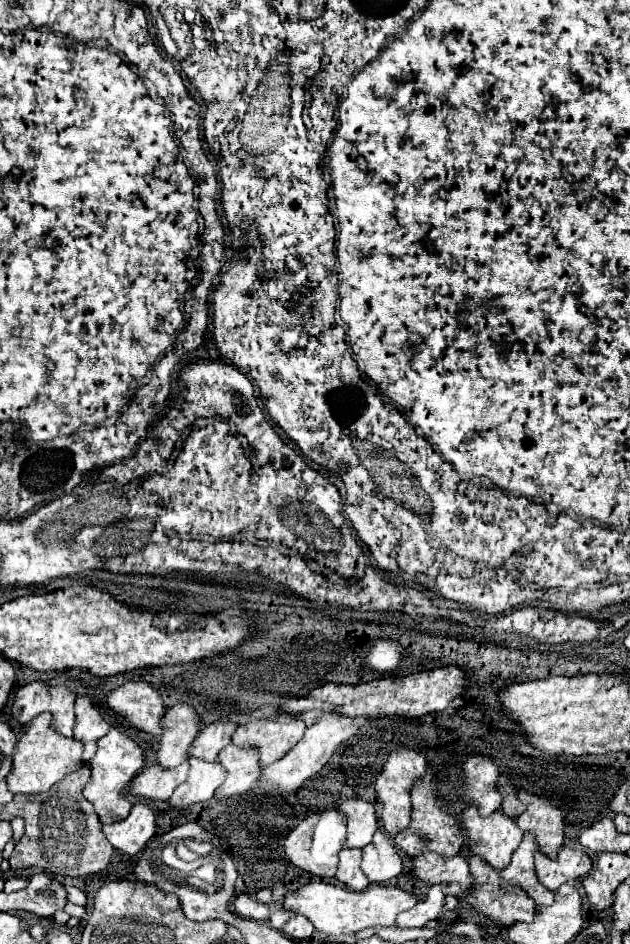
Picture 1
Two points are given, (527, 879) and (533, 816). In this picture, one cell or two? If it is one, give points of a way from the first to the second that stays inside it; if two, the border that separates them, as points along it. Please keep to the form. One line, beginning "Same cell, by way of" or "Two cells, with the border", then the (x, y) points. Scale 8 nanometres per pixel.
Two cells, with the border (524, 833), (530, 833), (534, 835), (534, 839), (536, 839), (538, 844), (538, 849)

